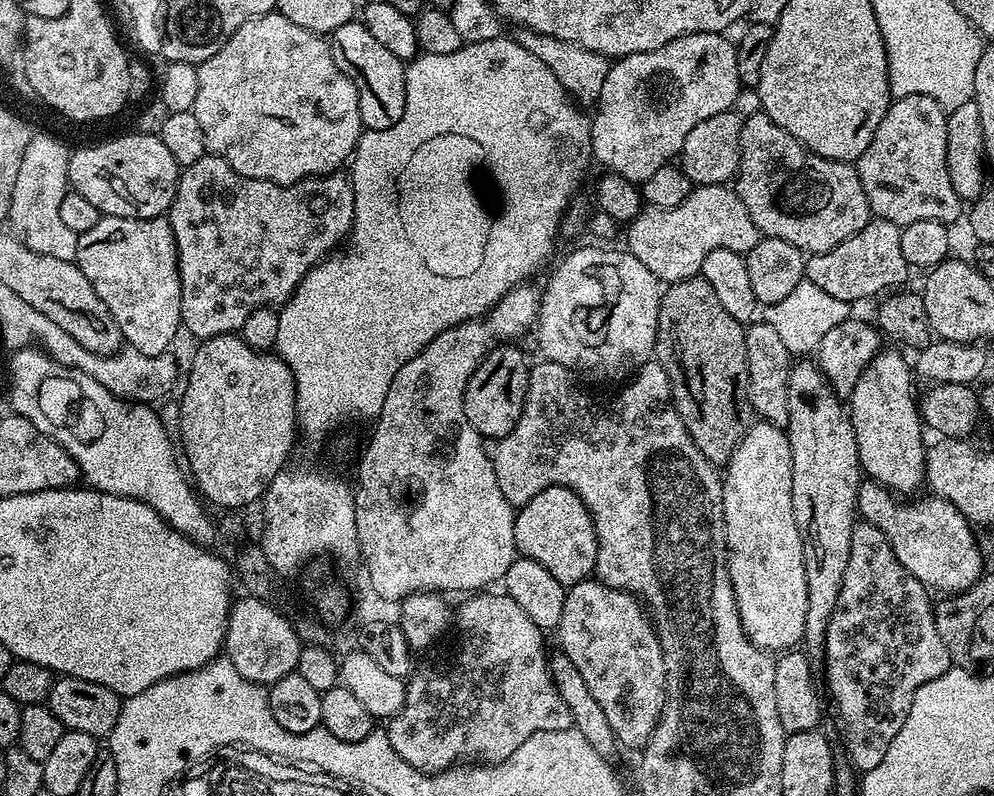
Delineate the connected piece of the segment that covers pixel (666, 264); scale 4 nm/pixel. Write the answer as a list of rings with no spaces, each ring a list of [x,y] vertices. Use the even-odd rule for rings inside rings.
[[[701,184],[677,208],[641,207],[640,212],[626,224],[627,251],[650,270],[661,282],[685,280],[699,273],[710,250],[725,248],[741,254],[749,252],[762,233],[750,218],[746,206],[731,187],[724,184]]]

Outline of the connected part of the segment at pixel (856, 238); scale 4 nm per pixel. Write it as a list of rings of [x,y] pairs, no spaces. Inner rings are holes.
[[[869,219],[862,230],[838,242],[838,246],[809,255],[806,260],[806,279],[818,286],[818,290],[826,290],[830,298],[844,300],[850,306],[855,300],[879,297],[883,288],[902,283],[910,273],[906,258],[902,258],[900,230],[901,225],[889,220]]]

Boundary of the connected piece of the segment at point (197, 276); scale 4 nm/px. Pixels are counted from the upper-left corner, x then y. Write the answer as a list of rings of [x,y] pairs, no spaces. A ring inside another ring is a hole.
[[[206,154],[194,162],[194,166],[183,169],[176,181],[176,197],[172,199],[172,207],[166,213],[168,225],[172,228],[176,243],[176,261],[180,275],[180,319],[183,331],[197,336],[197,341],[203,342],[211,336],[227,336],[236,334],[243,329],[246,318],[255,308],[265,306],[280,306],[292,299],[292,293],[302,282],[302,278],[311,268],[315,268],[329,254],[335,253],[340,243],[343,245],[349,239],[352,230],[352,192],[347,179],[340,174],[329,174],[323,178],[301,180],[299,184],[281,186],[265,180],[246,180],[236,175],[236,171],[220,156]]]

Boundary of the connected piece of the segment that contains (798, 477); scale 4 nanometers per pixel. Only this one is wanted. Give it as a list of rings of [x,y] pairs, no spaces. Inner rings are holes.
[[[804,358],[791,365],[786,435],[792,451],[792,509],[802,538],[808,595],[802,640],[816,650],[823,649],[828,619],[844,584],[852,530],[858,516],[858,489],[862,483],[856,432],[845,405],[843,408],[839,403],[843,404],[811,359]]]

